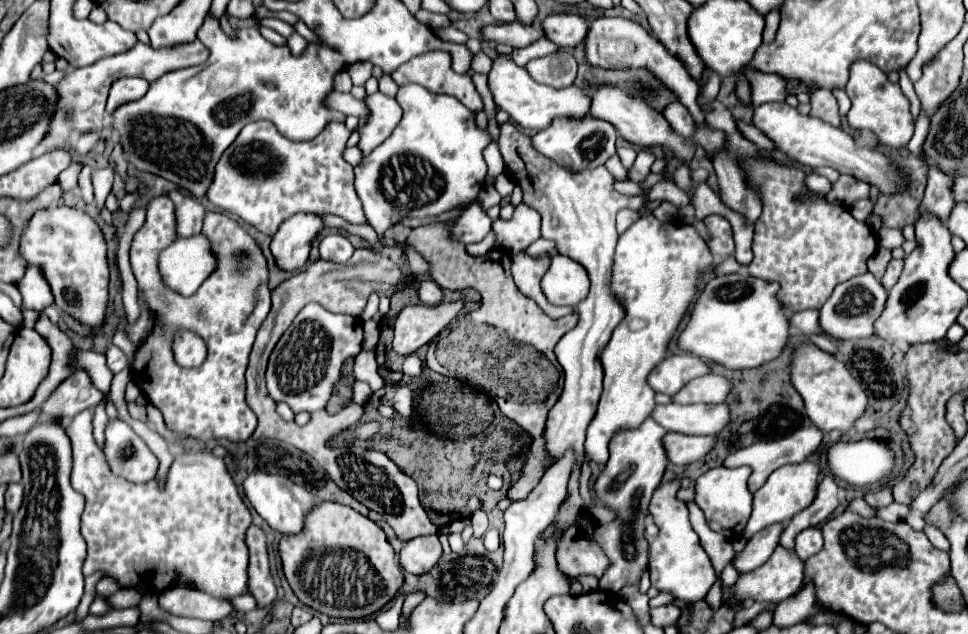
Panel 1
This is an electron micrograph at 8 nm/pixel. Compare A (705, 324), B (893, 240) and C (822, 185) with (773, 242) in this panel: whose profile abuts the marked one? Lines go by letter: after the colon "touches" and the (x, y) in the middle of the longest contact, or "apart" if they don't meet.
A: touches (771, 282)
B: touches (877, 239)
C: touches (809, 188)

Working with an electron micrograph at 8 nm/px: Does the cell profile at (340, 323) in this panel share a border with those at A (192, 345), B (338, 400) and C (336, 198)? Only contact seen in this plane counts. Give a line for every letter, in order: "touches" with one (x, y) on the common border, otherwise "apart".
A: apart
B: touches (334, 384)
C: apart

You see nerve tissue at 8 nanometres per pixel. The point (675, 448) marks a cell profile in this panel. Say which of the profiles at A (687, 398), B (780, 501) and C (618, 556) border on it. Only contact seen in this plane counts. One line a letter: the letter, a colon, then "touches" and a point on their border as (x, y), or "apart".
A: apart
B: apart
C: touches (664, 449)

